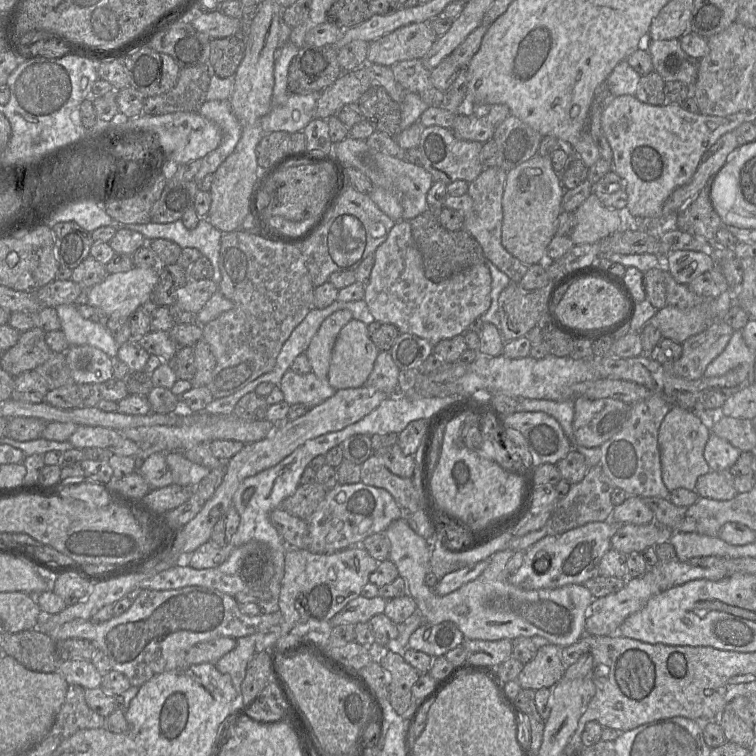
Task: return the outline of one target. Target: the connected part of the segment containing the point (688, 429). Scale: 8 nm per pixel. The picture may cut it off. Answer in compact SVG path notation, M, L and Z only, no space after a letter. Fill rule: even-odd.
M673 405L664 417L658 432L662 480L669 491L678 488L695 490L698 477L710 471L704 459L704 448L709 439L710 425L692 411Z

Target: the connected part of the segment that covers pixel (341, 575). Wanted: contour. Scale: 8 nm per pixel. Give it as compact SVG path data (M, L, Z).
M361 545L329 554L316 554L289 547L285 554L284 575L279 593L279 611L282 614L279 627L289 624L290 635L317 636L320 629L327 628L331 618L351 600L360 596L362 588L369 583L369 577L378 564Z

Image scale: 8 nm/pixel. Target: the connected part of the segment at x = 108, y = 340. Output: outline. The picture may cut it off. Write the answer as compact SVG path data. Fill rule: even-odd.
M78 303L62 304L55 309L60 320L60 329L69 345L89 345L110 357L117 356L119 346L104 321L83 318L78 311Z

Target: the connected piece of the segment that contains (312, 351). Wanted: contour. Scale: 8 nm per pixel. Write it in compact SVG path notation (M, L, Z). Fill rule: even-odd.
M347 309L329 315L312 338L305 354L312 372L319 378L327 378L332 351L341 329L353 319Z

